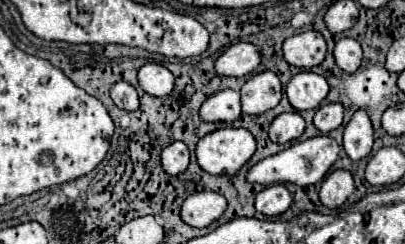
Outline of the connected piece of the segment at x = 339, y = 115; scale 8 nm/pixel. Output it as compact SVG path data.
M325 104L315 112L313 124L317 130L321 130L323 134L329 134L331 130L339 128L343 122L343 106L337 104Z

